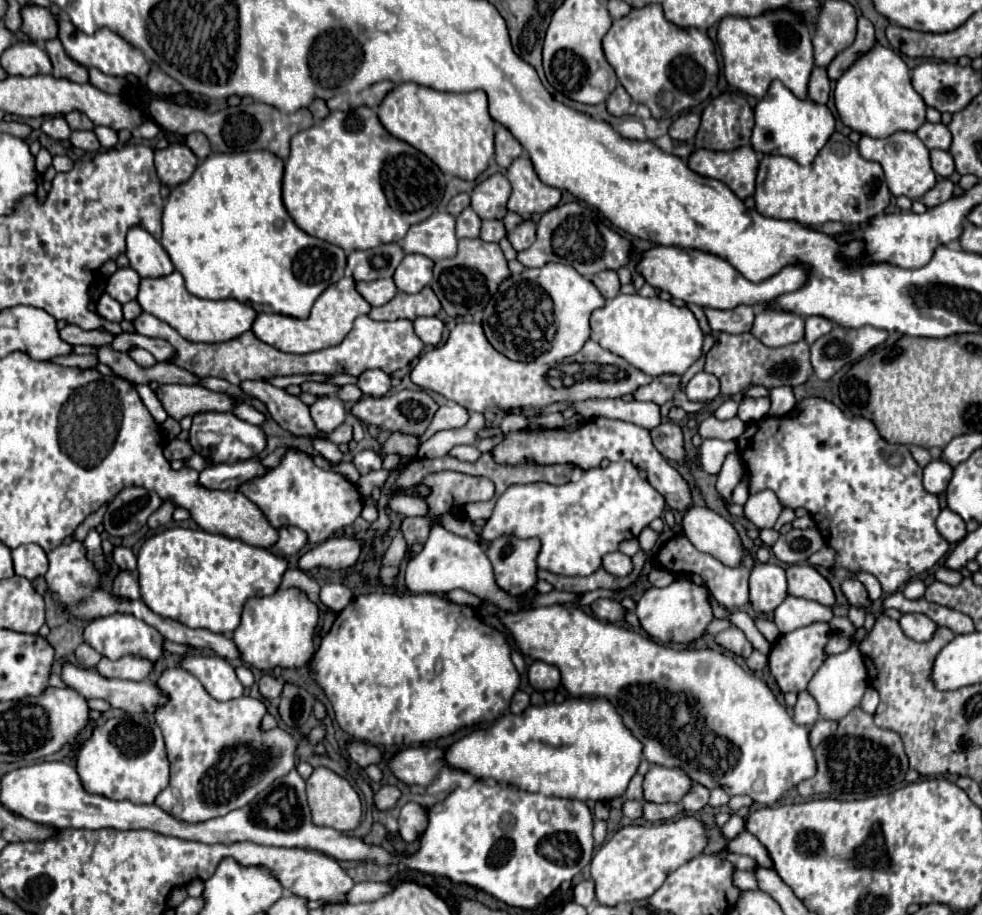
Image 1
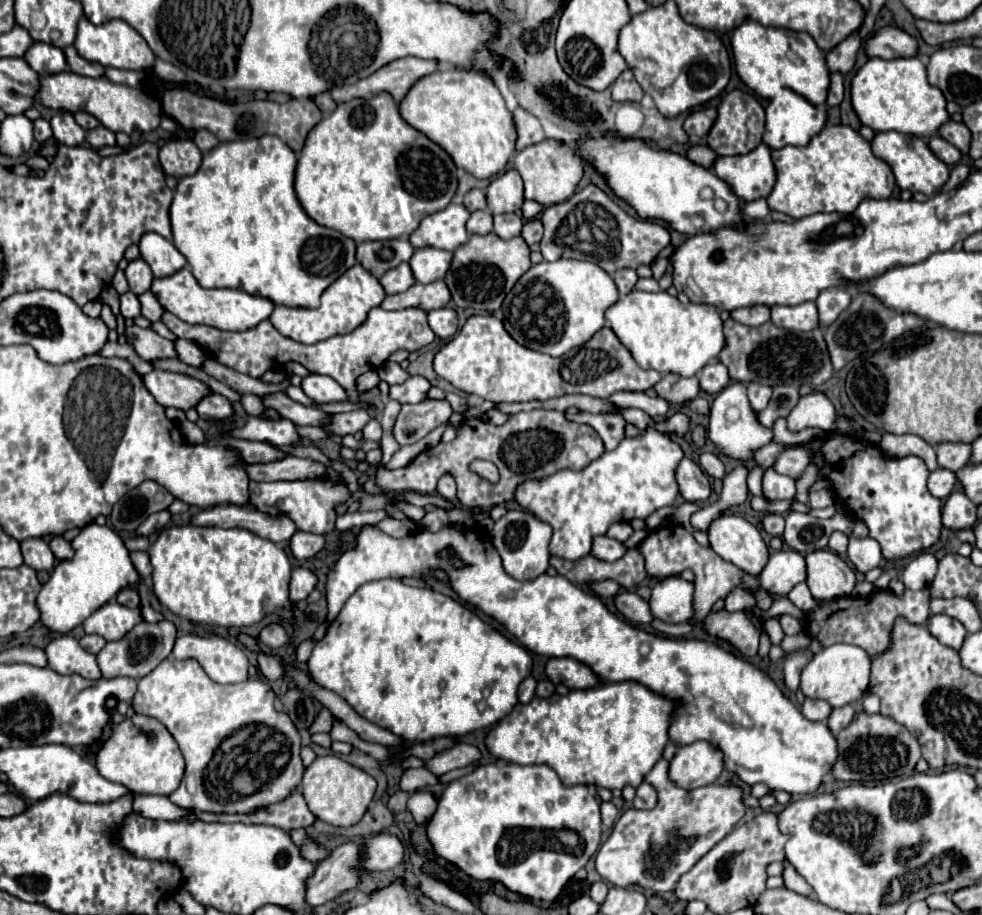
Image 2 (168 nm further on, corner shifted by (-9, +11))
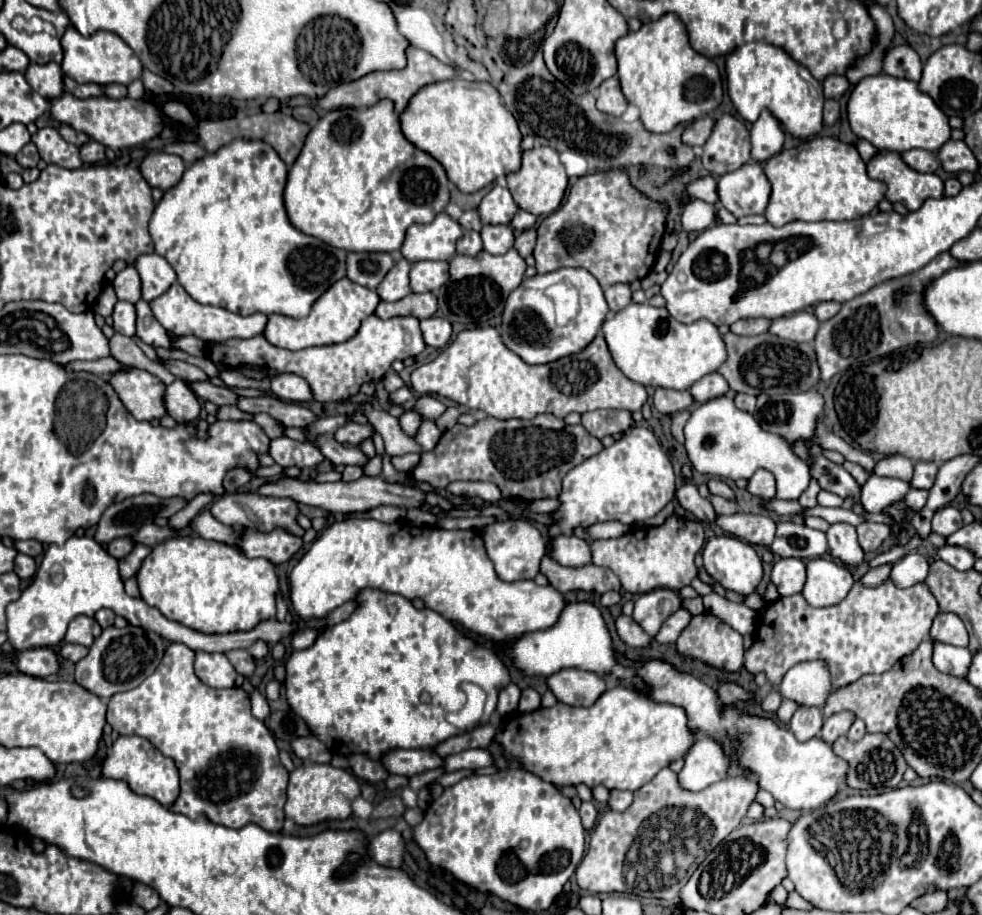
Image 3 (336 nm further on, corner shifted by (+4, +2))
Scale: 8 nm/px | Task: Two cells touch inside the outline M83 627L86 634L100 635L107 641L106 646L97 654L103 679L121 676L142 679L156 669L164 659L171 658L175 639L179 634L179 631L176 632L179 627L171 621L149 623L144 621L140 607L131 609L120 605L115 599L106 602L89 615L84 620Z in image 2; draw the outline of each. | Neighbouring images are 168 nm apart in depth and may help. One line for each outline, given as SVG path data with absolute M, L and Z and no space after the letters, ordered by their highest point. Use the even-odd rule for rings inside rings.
M113 599L89 615L84 620L83 627L86 634L100 635L107 642L112 642L124 640L132 628L142 621L144 619L140 607L131 609Z
M168 620L159 623L142 621L139 625L135 625L135 628L132 628L124 640L107 642L102 651L97 654L103 679L126 676L139 680L151 673L164 659L171 658L175 639L179 634L179 631L176 632L177 629L179 627Z

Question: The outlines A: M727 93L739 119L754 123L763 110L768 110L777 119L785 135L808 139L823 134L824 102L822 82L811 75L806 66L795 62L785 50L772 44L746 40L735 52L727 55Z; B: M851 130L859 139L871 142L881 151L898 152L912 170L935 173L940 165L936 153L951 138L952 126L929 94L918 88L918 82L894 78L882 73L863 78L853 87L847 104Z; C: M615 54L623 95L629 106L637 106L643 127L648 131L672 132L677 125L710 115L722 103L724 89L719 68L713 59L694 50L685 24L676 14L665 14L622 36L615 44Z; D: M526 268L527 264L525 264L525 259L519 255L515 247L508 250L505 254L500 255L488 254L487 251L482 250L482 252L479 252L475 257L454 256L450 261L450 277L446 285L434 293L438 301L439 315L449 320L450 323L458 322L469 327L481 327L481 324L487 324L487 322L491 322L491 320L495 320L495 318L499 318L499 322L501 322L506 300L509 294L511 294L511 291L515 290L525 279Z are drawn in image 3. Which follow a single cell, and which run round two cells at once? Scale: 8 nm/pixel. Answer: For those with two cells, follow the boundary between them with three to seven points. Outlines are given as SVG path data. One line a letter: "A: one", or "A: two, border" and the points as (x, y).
A: one
B: two, border (900, 153), (913, 148), (926, 149), (935, 153)
C: one
D: one

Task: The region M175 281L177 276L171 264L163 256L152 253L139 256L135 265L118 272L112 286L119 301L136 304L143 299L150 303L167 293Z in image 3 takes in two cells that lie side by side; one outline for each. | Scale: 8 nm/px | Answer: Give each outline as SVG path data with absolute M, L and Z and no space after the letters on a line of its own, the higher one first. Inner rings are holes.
M159 254L139 256L134 266L141 277L144 302L150 303L155 298L162 297L164 293L167 293L167 290L170 290L171 284L177 281L175 270Z
M128 265L121 272L118 272L112 282L112 286L119 301L136 304L139 299L142 299L141 277L134 265Z

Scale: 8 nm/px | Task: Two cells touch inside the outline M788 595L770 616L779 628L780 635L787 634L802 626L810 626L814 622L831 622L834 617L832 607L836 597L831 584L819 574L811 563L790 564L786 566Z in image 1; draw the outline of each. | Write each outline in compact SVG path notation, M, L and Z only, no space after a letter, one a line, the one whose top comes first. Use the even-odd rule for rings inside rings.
M811 563L786 566L788 595L819 602L832 609L836 597L831 584L819 574Z
M787 595L787 598L770 616L779 628L780 635L802 628L802 626L810 626L814 622L829 623L833 617L833 611L828 606L790 595Z

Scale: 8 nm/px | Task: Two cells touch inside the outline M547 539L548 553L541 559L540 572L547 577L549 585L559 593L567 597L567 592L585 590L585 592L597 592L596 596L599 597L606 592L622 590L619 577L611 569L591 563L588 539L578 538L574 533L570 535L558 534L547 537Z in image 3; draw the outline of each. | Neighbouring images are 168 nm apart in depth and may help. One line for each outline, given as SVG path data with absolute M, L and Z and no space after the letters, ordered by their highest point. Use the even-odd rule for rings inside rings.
M558 534L547 537L548 553L552 560L561 566L579 567L591 563L591 550L588 539L581 539L574 535Z
M546 555L541 559L540 572L547 577L549 585L565 597L568 596L567 592L573 590L597 592L597 597L606 592L622 590L619 577L611 569L593 563L579 567L561 566Z

